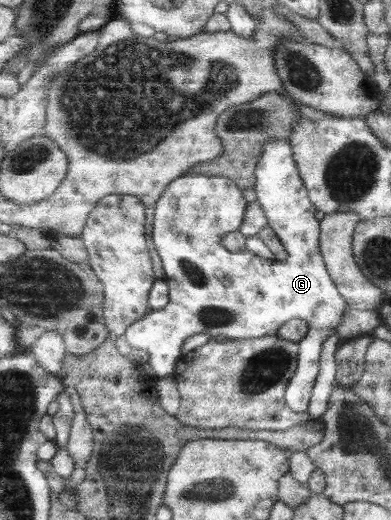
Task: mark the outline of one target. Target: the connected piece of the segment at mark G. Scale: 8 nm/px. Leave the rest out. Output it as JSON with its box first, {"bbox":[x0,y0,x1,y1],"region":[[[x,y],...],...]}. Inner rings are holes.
{"bbox":[124,138,347,413],"region":[[[270,138],[262,147],[262,155],[260,155],[256,169],[256,183],[253,189],[257,193],[257,202],[263,207],[264,215],[269,221],[269,226],[275,231],[275,234],[279,237],[279,240],[284,244],[286,251],[288,252],[288,257],[285,260],[277,261],[269,260],[259,255],[254,255],[249,249],[240,250],[240,252],[230,252],[228,249],[224,248],[220,244],[220,239],[224,234],[230,233],[230,231],[238,231],[239,227],[242,225],[245,211],[247,208],[246,198],[242,195],[242,190],[231,180],[226,177],[212,176],[212,175],[200,175],[186,173],[179,178],[173,179],[172,182],[166,186],[163,194],[158,198],[155,205],[155,214],[153,219],[152,227],[152,239],[153,245],[161,257],[161,262],[164,270],[164,280],[165,284],[169,287],[169,302],[158,311],[151,310],[144,317],[137,319],[134,323],[131,323],[124,334],[124,339],[129,343],[133,350],[144,350],[148,353],[148,363],[152,366],[152,370],[157,375],[157,378],[164,378],[166,375],[174,375],[174,369],[176,368],[176,363],[178,362],[180,355],[180,347],[186,343],[188,337],[192,335],[198,335],[198,333],[206,333],[206,335],[212,335],[213,338],[219,339],[256,339],[268,335],[277,335],[277,329],[284,324],[289,319],[304,319],[308,324],[307,334],[299,341],[300,351],[298,351],[298,365],[296,373],[292,374],[292,379],[290,379],[289,385],[285,390],[285,402],[286,405],[295,413],[306,413],[309,402],[313,393],[314,383],[319,371],[319,360],[320,353],[322,350],[323,343],[327,341],[331,333],[337,331],[337,325],[342,319],[343,313],[347,308],[347,303],[345,299],[338,293],[337,287],[334,285],[328,270],[326,269],[320,248],[319,248],[319,220],[314,216],[316,211],[314,204],[310,201],[307,194],[306,186],[300,177],[298,168],[296,167],[296,162],[294,161],[292,154],[292,147],[289,142],[283,140],[282,138]]]}

